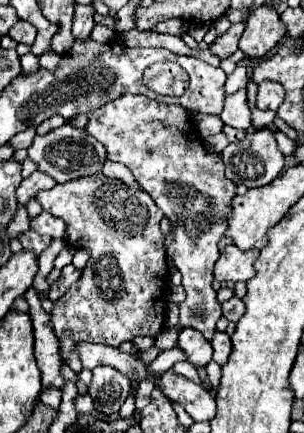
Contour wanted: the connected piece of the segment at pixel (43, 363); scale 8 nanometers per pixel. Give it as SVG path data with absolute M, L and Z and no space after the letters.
M33 288L25 292L25 300L29 302L29 316L33 320L35 330L35 358L41 370L41 386L43 388L63 388L65 378L61 374L59 360L59 342L51 332L49 314L43 310L41 300Z

